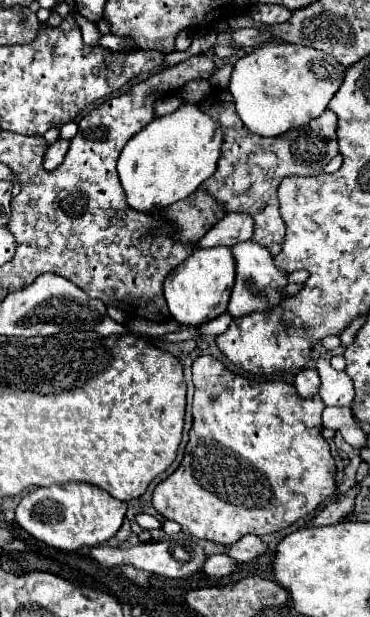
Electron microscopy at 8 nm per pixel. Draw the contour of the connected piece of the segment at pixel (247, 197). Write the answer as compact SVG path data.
M215 87L207 95L207 99L199 103L199 109L203 109L209 117L213 117L223 129L223 149L217 161L217 171L211 175L211 179L207 179L205 191L211 197L215 197L227 211L251 215L255 221L253 241L267 247L271 255L277 255L281 251L281 243L285 237L285 223L279 215L277 203L277 187L283 181L283 177L289 175L311 177L323 173L323 165L327 165L339 153L337 115L333 111L325 111L309 125L293 129L293 133L289 135L267 139L247 131L247 127L243 125L233 107L229 91Z

